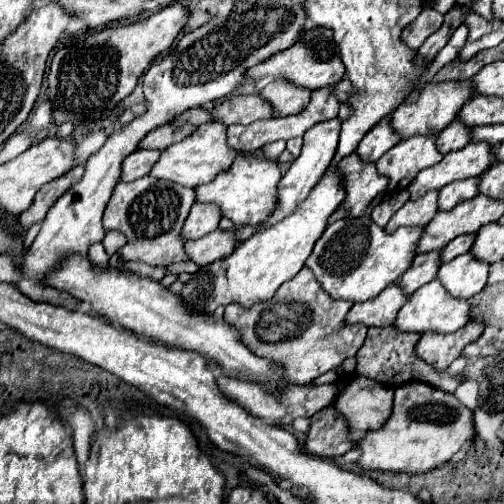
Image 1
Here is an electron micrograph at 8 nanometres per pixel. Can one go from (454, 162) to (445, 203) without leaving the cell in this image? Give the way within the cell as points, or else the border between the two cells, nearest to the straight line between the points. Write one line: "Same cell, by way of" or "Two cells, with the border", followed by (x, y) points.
Two cells, with the border (439, 190), (442, 189), (442, 187), (448, 185), (448, 183), (452, 183), (452, 181), (469, 179), (470, 177), (480, 178)

